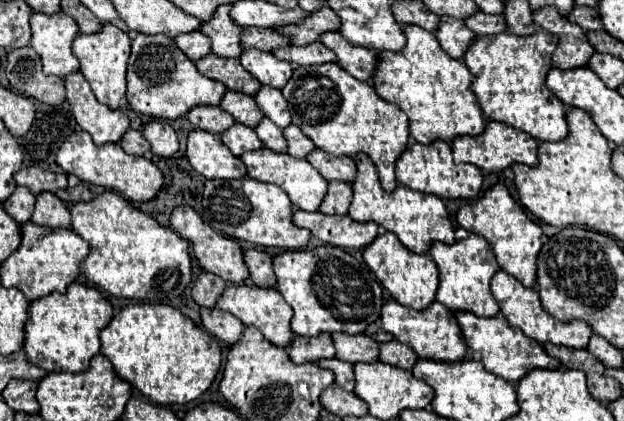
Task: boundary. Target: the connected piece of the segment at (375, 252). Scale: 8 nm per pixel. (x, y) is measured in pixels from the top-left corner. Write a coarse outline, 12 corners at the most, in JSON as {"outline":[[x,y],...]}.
{"outline":[[391,232],[363,250],[367,266],[399,304],[425,310],[437,264],[407,252]]}

